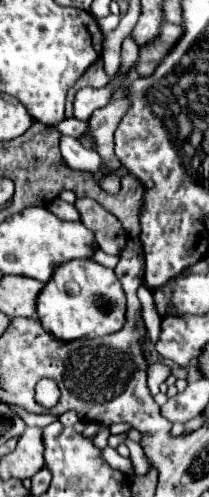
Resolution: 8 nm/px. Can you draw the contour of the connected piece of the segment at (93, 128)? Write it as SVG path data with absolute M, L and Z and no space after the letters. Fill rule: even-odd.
M116 98L104 108L96 110L88 120L88 136L94 140L94 148L102 158L102 166L108 170L118 170L120 160L114 154L114 130L128 110L130 102L124 98Z

